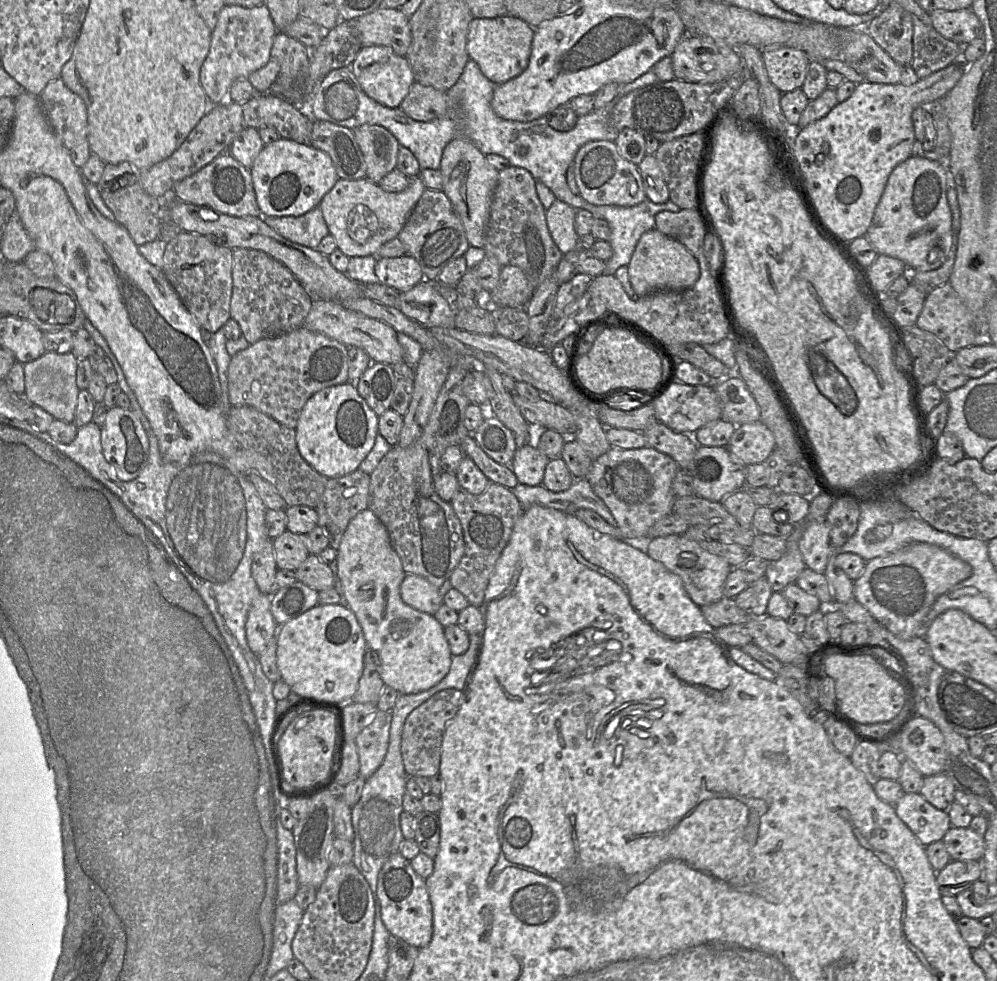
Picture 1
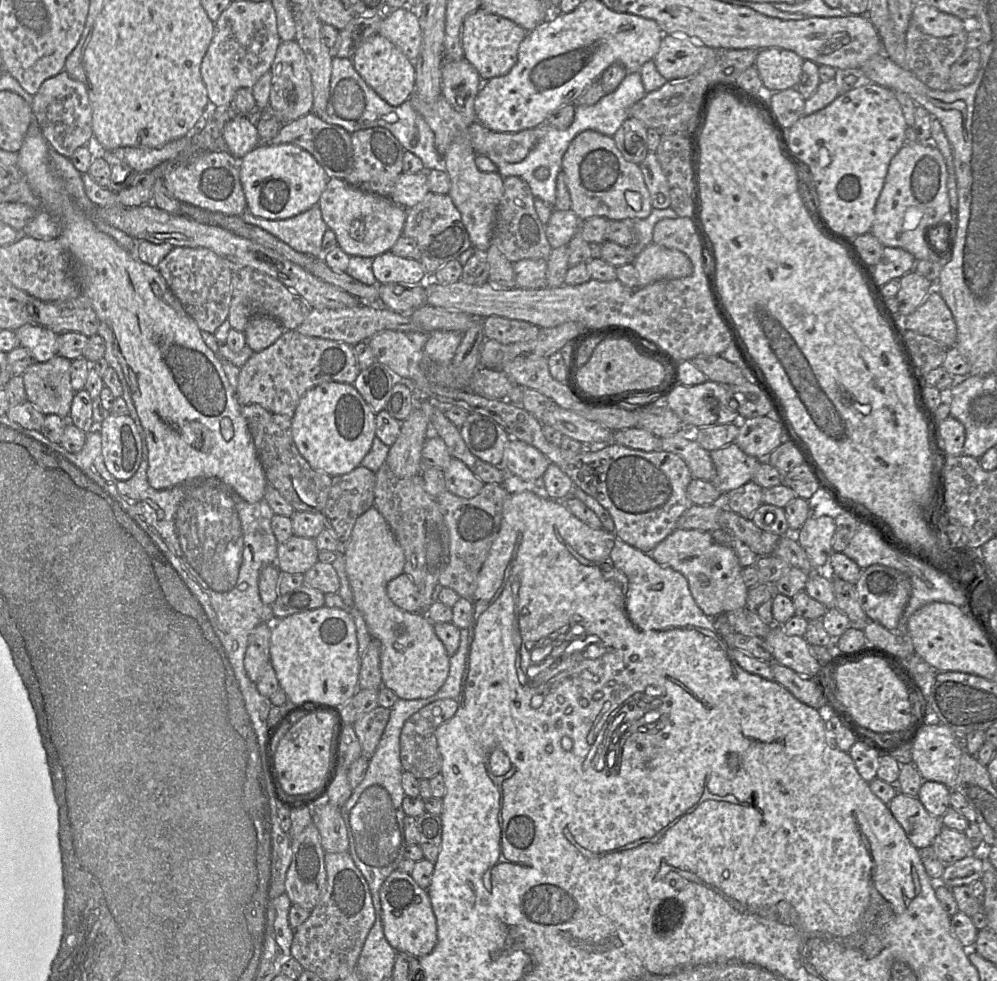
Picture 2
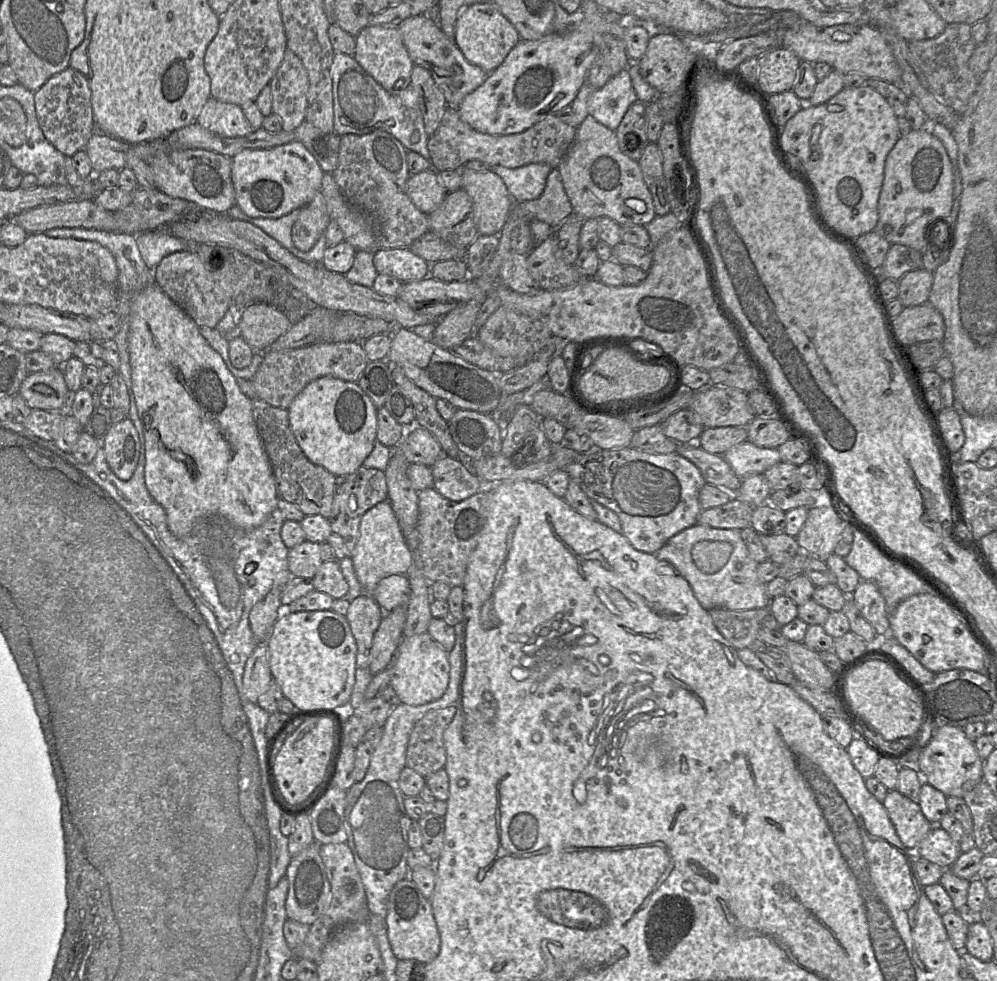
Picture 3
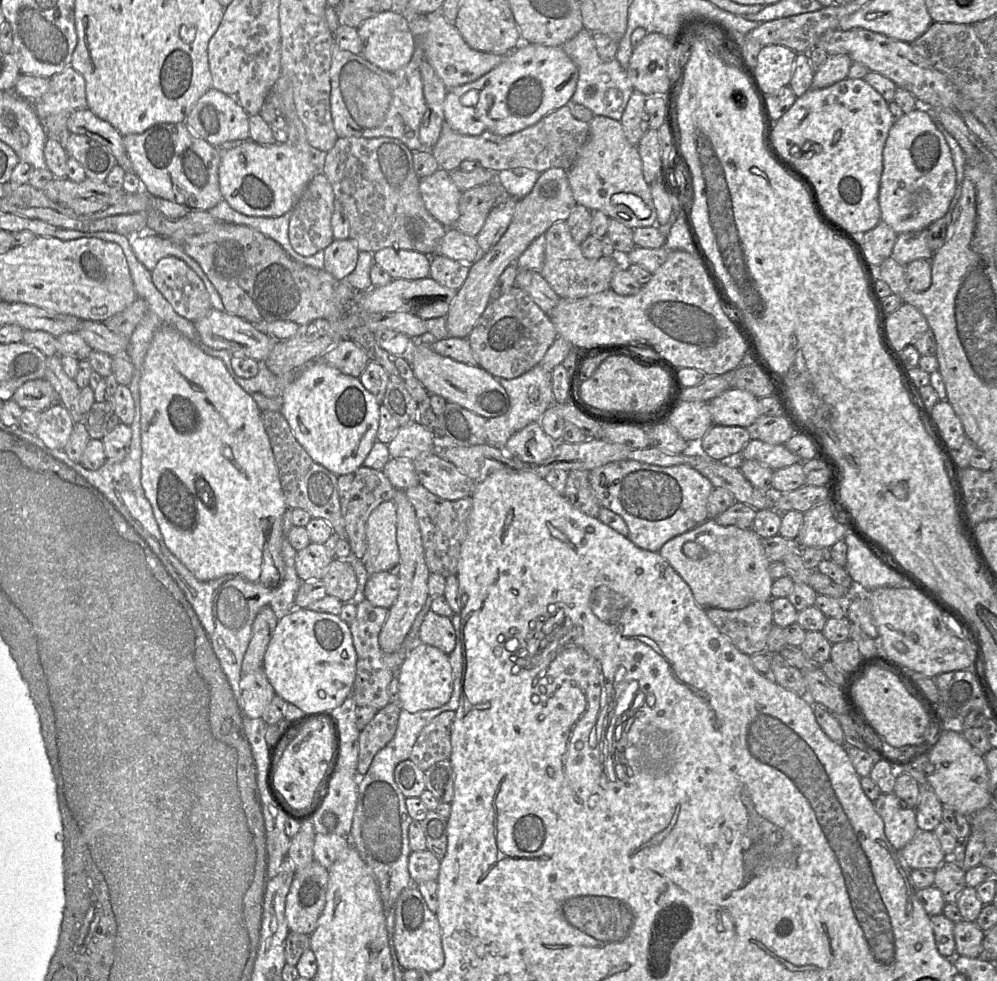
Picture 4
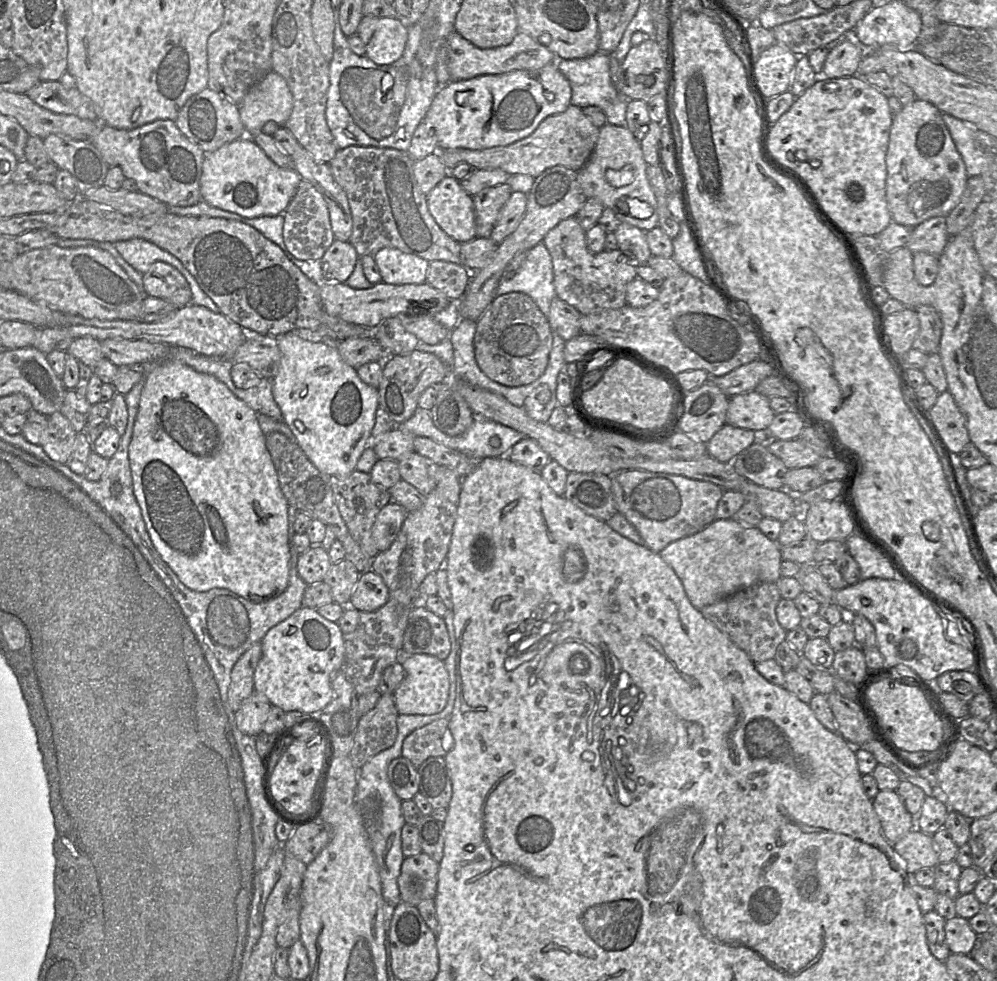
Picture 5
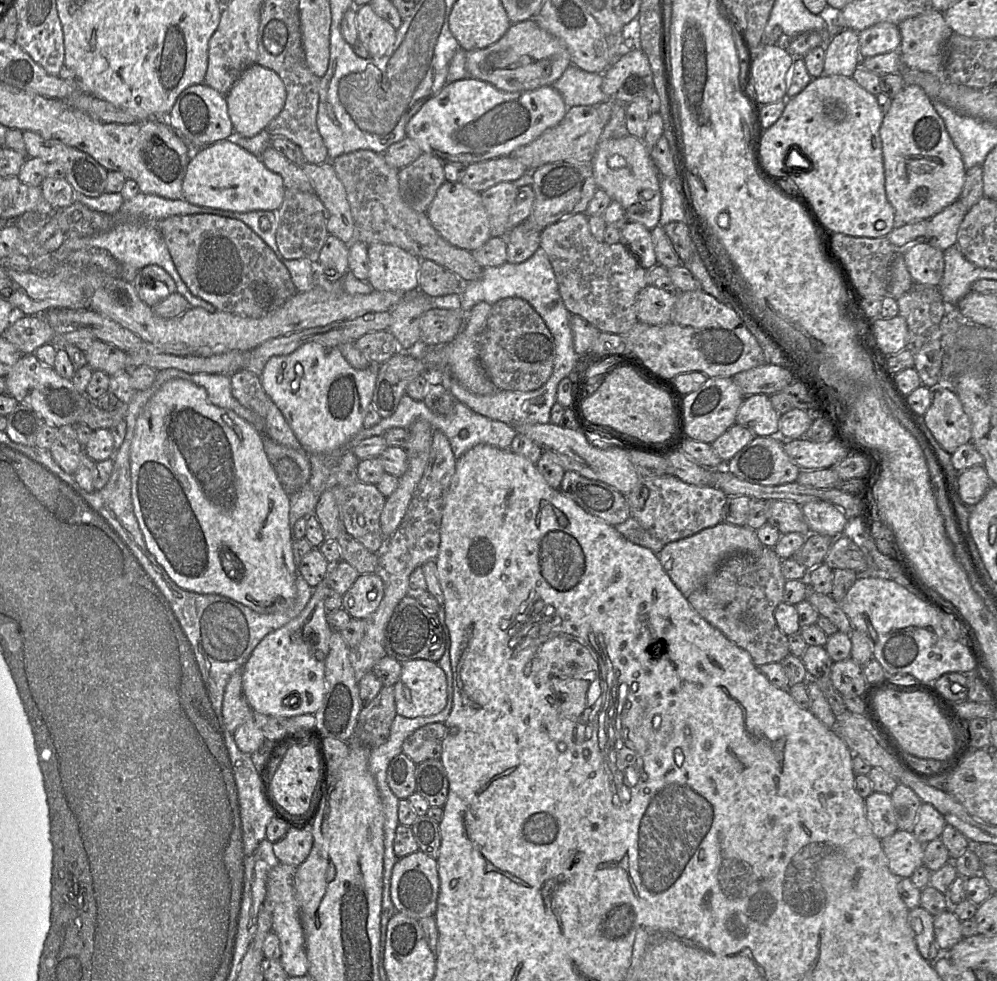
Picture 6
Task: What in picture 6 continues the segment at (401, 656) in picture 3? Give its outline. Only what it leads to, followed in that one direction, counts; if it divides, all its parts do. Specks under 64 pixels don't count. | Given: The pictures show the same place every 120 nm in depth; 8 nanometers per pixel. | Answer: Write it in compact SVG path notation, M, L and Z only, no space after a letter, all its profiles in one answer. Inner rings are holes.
M426 659L403 662L400 677L393 687L396 713L406 718L436 715L447 703L447 679L437 662Z

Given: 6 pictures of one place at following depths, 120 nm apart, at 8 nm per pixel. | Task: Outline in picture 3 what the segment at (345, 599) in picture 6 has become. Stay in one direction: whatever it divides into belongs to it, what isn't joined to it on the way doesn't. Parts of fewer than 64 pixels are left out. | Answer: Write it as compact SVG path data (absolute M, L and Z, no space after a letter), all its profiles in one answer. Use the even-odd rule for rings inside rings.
M390 575L383 578L372 593L373 599L384 612L408 605L411 595L407 575Z

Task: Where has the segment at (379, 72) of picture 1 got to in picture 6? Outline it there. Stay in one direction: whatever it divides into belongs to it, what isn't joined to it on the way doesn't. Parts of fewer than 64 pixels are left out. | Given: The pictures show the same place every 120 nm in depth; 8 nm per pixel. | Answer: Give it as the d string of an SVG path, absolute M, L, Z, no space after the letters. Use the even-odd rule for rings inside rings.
M369 4L357 8L356 25L358 39L369 51L370 58L385 55L396 41L397 29L377 15Z

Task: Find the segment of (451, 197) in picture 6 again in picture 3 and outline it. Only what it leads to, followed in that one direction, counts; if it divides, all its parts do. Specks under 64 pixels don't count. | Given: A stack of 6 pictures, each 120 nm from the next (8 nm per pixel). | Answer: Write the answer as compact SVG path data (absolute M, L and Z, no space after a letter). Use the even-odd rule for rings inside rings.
M434 169L410 175L406 183L406 193L424 214L436 210L448 194L445 187L441 185L438 172Z

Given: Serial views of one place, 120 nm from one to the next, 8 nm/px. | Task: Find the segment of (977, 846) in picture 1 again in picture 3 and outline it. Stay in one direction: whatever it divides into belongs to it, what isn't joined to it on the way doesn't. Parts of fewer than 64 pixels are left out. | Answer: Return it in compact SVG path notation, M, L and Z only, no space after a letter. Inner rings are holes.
M933 825L917 845L915 854L943 869L949 869L960 855L959 843L955 843L939 825Z

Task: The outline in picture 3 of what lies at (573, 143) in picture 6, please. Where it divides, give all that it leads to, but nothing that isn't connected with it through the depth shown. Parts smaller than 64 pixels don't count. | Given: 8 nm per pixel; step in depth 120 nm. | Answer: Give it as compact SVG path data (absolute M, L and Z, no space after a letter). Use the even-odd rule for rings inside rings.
M447 107L437 130L430 135L428 149L432 168L438 173L445 170L462 168L470 160L479 160L489 166L503 166L507 168L518 168L531 163L545 163L556 169L562 158L573 143L577 128L561 121L556 114L547 114L540 121L523 132L509 135L490 135L476 131L464 122L457 111L458 108Z

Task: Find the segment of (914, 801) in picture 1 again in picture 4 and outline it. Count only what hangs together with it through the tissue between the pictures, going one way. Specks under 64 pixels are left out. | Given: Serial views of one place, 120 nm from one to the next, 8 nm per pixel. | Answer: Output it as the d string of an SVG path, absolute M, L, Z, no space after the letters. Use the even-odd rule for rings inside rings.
M881 793L874 808L884 822L884 832L891 845L900 851L918 832L916 811L894 793Z

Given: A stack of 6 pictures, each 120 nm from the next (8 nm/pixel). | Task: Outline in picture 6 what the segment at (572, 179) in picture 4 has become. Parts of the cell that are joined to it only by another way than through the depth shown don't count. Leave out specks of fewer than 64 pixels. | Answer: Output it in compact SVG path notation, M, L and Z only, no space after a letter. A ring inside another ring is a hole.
M627 135L599 142L591 166L597 187L622 206L628 222L640 223L649 230L658 225L661 213L661 175L642 139Z

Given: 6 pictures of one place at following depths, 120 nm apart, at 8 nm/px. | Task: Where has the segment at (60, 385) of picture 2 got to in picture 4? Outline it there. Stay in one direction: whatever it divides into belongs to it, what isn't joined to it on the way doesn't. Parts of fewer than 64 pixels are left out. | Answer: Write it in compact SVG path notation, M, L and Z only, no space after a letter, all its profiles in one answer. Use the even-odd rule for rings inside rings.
M46 379L25 382L13 394L12 399L22 409L44 411L57 402L57 394Z

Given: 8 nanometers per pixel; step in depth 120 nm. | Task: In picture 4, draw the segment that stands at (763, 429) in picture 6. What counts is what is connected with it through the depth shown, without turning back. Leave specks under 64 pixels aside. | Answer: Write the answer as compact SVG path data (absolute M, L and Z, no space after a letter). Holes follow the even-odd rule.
M739 388L726 390L708 404L715 425L750 427L761 416L758 398Z

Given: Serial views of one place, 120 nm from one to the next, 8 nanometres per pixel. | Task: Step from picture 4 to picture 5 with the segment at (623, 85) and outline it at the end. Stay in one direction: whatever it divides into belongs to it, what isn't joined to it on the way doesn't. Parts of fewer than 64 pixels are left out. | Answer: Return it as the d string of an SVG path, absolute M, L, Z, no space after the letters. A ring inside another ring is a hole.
M598 51L586 58L557 59L557 67L570 83L571 105L580 108L597 106L605 113L607 123L626 127L626 108L629 100L617 91L611 81L609 54Z

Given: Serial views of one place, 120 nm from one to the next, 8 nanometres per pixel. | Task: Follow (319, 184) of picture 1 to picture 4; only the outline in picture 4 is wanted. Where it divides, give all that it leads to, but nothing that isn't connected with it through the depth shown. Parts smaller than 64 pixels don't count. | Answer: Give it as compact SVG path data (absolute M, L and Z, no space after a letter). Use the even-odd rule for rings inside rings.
M296 111L296 115L294 115L294 125L299 134L299 142L295 146L289 145L288 143L277 143L277 142L273 144L259 144L255 141L252 141L251 139L247 139L245 141L236 143L234 146L232 146L229 149L225 149L221 151L221 161L220 161L219 169L218 169L219 188L220 188L220 192L222 194L223 200L228 202L228 204L231 206L232 209L247 216L263 216L263 217L282 216L286 212L291 212L291 210L296 205L297 201L301 197L302 193L304 192L306 186L308 185L310 180L313 178L313 176L317 172L322 172L322 159L317 156L318 152L316 152L313 149L313 147L310 145L308 138L307 138L305 126L302 123L300 117L298 116L297 111Z

